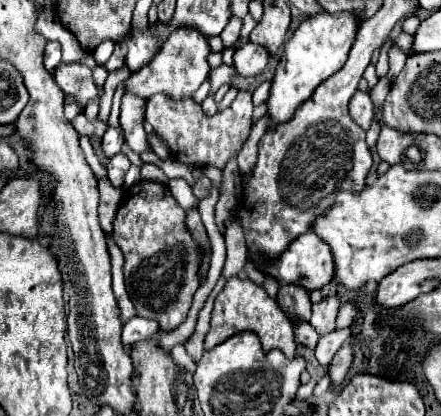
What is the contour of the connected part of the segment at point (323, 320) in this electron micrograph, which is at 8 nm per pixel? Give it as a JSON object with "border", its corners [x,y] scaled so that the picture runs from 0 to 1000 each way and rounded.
{"border":[[[739,714],[726,728],[707,733],[703,781],[721,796],[721,805],[739,805],[762,796],[762,757],[771,743],[766,714]]]}

